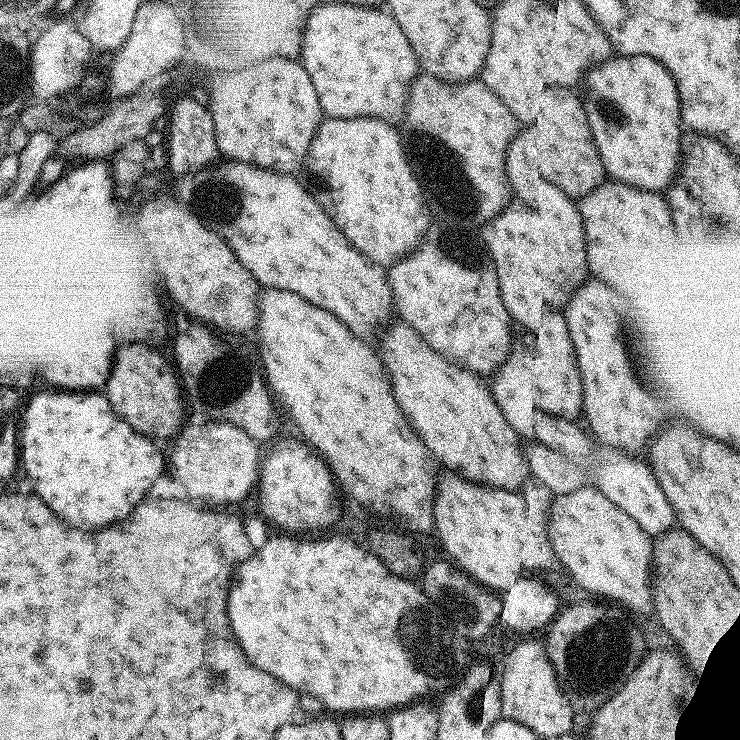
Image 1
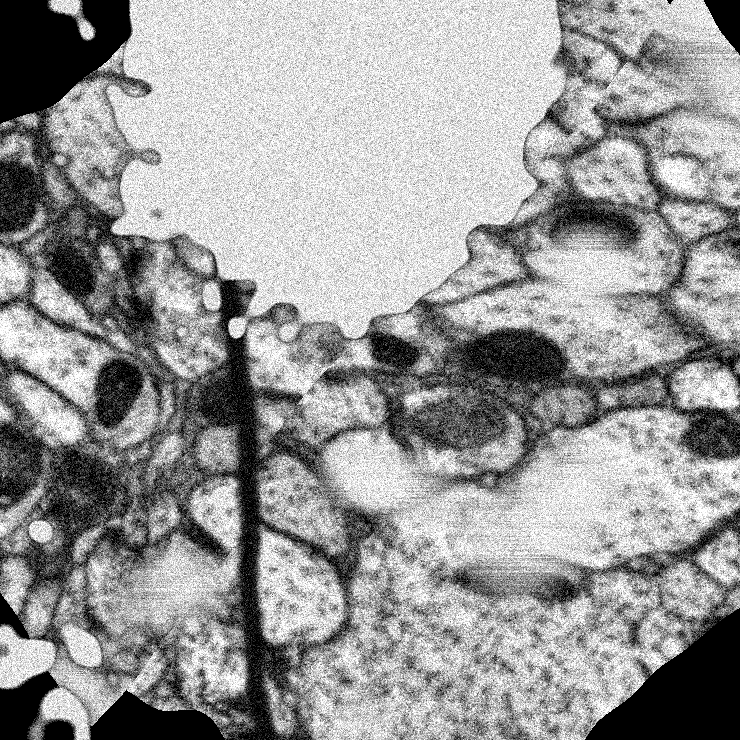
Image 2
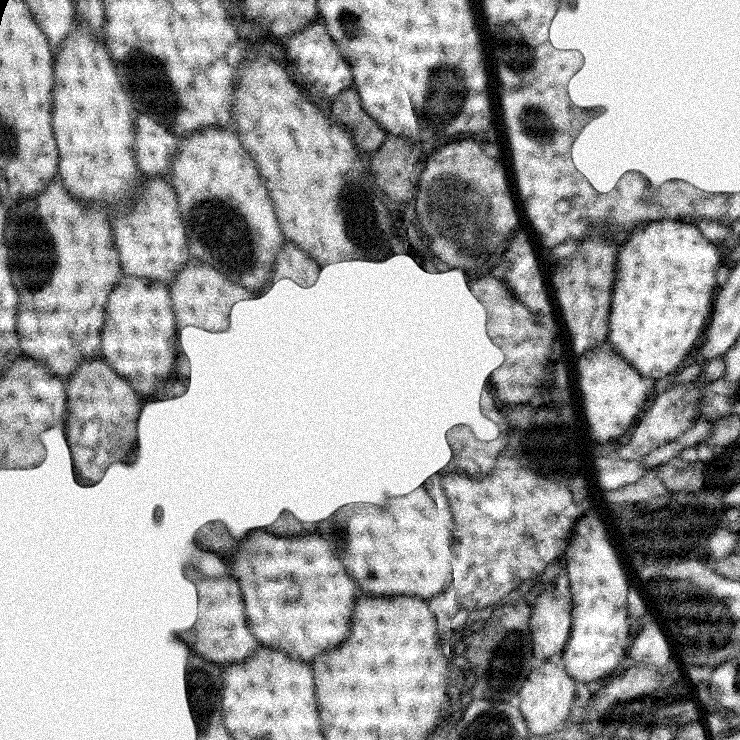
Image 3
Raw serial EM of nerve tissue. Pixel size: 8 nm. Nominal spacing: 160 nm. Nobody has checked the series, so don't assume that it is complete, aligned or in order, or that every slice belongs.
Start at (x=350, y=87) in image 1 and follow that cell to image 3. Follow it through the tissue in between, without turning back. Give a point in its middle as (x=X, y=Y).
(x=300, y=601)

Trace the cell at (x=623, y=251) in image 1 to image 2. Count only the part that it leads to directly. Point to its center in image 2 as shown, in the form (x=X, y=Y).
(x=665, y=79)

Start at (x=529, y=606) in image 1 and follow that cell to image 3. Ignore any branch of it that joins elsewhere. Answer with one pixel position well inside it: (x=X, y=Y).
(x=320, y=70)

